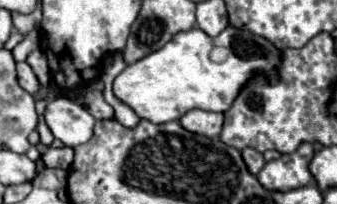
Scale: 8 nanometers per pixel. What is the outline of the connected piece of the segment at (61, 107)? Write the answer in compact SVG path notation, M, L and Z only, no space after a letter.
M61 95L47 103L45 123L55 139L63 141L67 147L75 147L91 139L95 119L89 115L85 105Z

